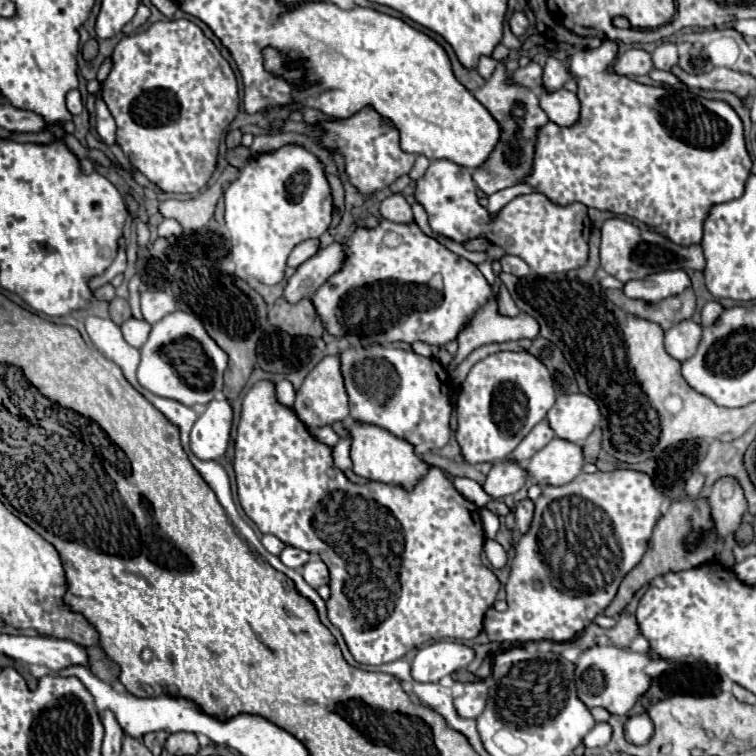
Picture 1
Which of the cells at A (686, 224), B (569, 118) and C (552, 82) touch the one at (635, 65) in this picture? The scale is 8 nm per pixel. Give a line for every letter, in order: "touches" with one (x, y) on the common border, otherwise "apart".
A: touches (617, 72)
B: apart
C: apart

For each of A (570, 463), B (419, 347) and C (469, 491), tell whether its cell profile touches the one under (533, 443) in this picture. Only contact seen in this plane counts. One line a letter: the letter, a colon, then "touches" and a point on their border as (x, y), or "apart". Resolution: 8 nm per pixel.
A: touches (538, 450)
B: apart
C: apart

